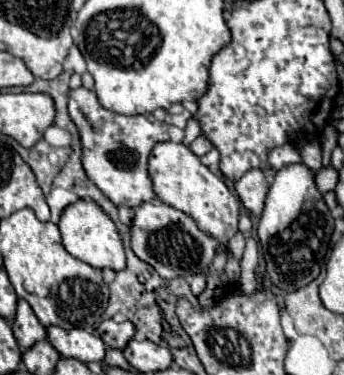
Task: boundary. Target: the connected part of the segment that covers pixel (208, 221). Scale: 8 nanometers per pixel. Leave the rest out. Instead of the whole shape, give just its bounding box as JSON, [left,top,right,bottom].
[149,141,239,307]

